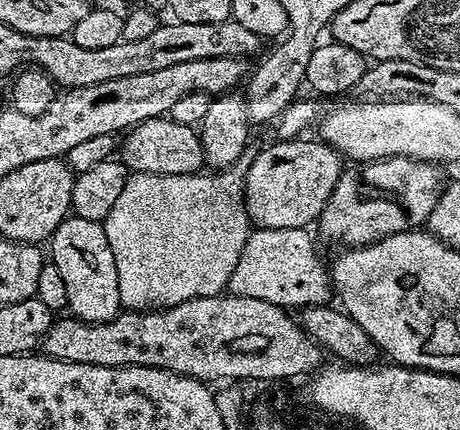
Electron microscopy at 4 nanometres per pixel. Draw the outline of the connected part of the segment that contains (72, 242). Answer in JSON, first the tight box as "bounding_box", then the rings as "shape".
{"bounding_box":[50,217,121,323],"shape":[[[69,217],[63,219],[50,240],[50,262],[58,265],[62,281],[66,281],[67,310],[86,323],[108,323],[121,314],[118,269],[103,222]]]}

